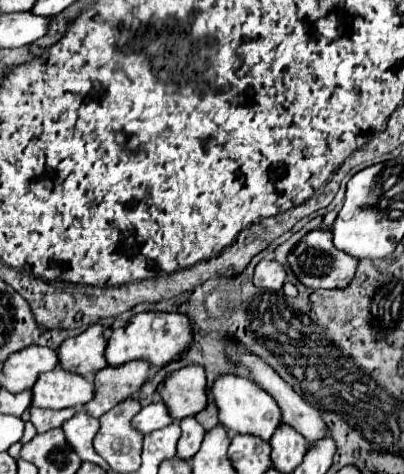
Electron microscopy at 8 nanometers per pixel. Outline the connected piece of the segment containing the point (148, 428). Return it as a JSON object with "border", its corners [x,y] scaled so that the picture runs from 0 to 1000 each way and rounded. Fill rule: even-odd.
{"border":[[[381,848],[381,852],[351,861],[351,865],[337,873],[332,886],[327,886],[327,895],[332,895],[351,916],[366,916],[366,911],[381,911],[381,907],[396,907],[396,903],[416,899],[426,886],[431,886],[431,882],[421,878],[411,852],[406,852],[406,848]]]}

